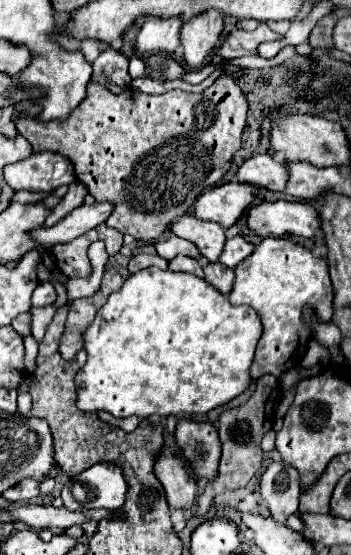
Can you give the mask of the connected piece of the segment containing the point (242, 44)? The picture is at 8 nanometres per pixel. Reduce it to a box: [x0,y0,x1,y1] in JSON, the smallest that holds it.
[216,24,280,58]

